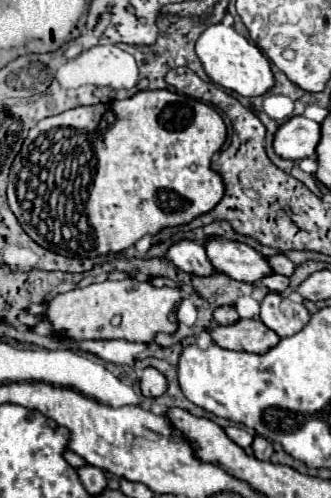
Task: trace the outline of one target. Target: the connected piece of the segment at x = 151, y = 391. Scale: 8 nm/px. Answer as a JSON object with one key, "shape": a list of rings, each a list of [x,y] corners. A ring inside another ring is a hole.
{"shape":[[[146,368],[144,376],[140,380],[140,388],[142,388],[144,396],[158,398],[158,396],[162,396],[166,392],[168,384],[166,384],[166,378],[156,368]]]}

